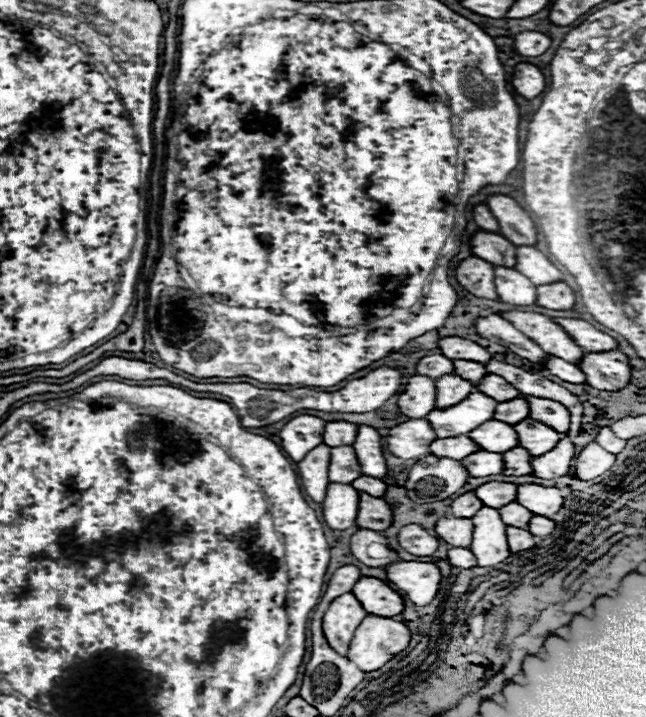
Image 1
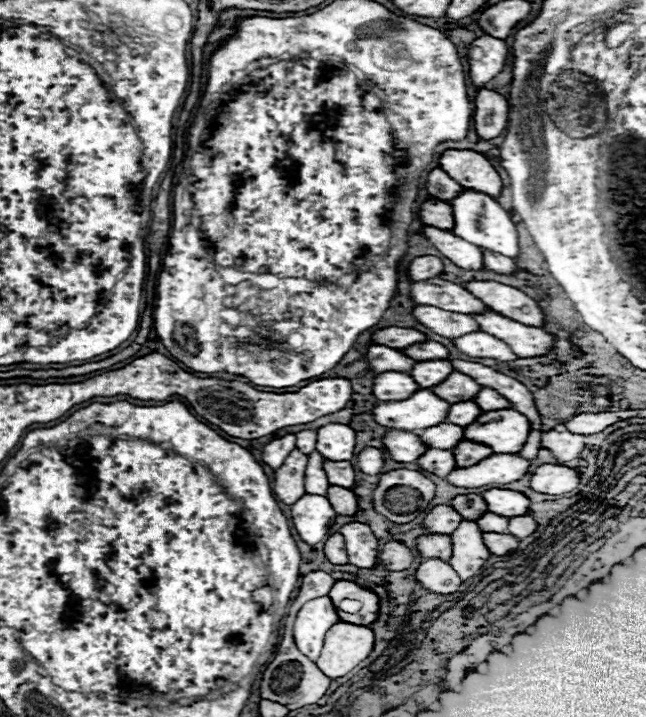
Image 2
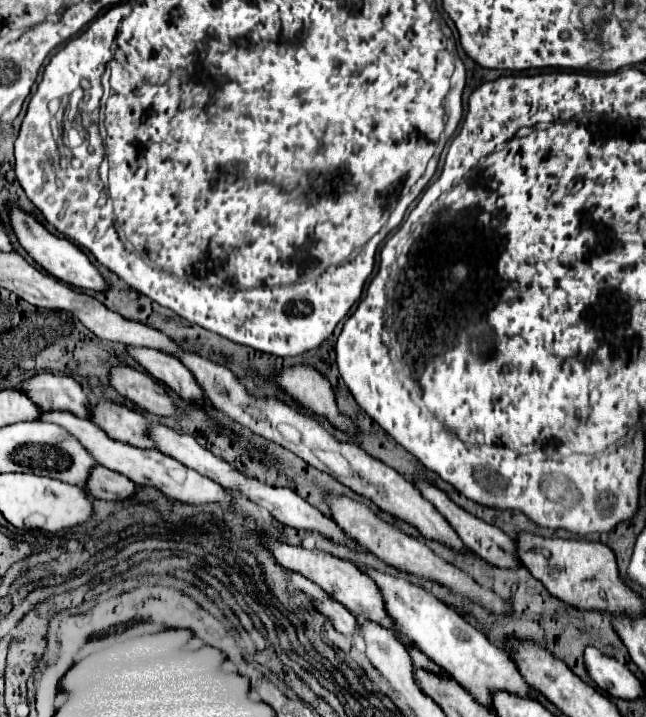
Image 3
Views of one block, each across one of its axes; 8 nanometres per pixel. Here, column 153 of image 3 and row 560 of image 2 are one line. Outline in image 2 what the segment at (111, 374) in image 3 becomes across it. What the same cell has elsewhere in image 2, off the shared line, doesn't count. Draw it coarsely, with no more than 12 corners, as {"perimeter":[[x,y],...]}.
{"perimeter":[[388,542],[378,564],[392,572],[406,570],[414,556],[402,542]]}

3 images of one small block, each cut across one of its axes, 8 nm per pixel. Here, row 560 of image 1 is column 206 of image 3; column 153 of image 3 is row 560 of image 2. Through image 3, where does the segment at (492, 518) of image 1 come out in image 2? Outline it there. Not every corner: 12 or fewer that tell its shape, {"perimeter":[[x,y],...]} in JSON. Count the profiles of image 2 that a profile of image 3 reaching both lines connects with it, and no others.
{"perimeter":[[462,520],[450,566],[464,582],[490,558],[476,522]]}

